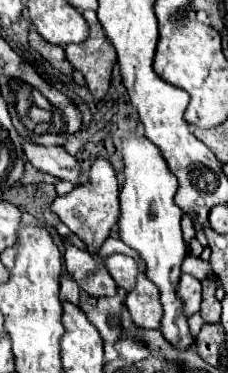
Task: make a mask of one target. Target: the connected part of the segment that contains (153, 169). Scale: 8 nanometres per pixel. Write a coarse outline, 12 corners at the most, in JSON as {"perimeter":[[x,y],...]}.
{"perimeter":[[124,135],[120,239],[158,287],[162,337],[194,343],[176,293],[186,257],[176,177]]}

